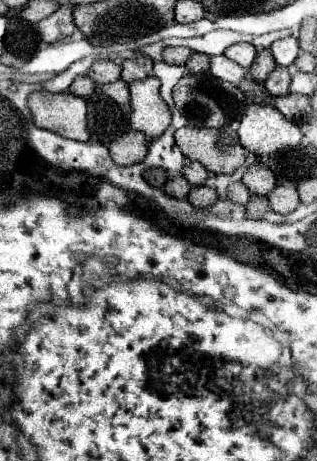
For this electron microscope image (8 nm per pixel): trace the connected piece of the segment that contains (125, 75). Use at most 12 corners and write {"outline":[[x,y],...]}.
{"outline":[[123,60],[121,78],[131,84],[151,76],[153,62]]}

